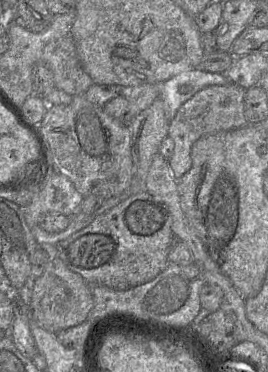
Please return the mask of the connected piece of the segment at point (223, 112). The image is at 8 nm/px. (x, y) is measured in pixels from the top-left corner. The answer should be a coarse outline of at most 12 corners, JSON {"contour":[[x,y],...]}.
{"contour":[[246,90],[196,92],[171,120],[168,163],[179,180],[200,138],[241,128]]}

